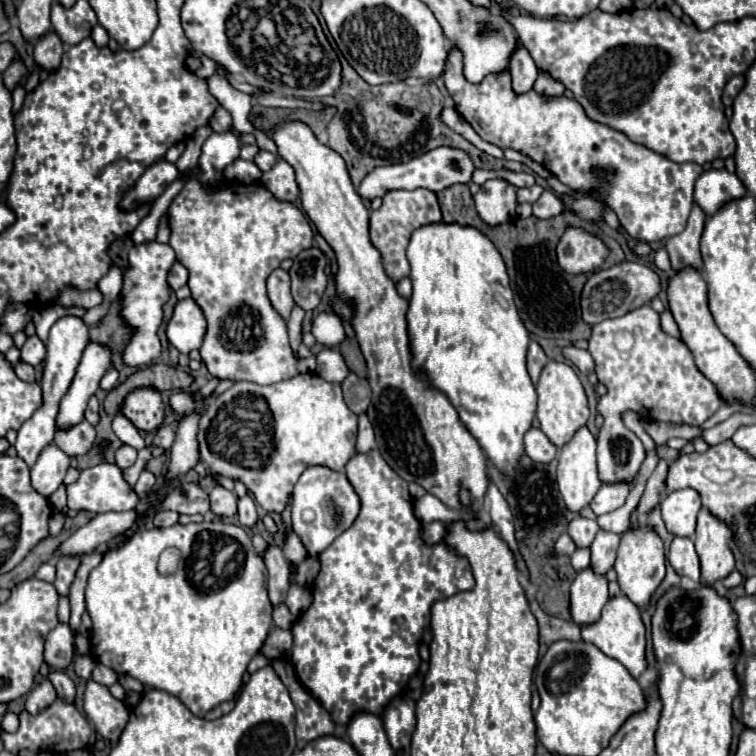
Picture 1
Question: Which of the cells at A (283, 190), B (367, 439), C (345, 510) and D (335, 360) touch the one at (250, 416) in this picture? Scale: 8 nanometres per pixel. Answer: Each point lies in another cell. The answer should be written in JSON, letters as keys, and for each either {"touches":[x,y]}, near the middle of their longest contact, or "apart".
{"A":"apart","B":{"touches":[356,434]},"C":{"touches":[311,466]},"D":{"touches":[326,380]}}

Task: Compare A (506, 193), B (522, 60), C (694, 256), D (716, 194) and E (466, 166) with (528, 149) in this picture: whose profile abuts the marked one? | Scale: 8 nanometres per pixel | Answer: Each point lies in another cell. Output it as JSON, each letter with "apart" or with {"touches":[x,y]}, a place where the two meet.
{"A":"apart","B":{"touches":[513,88]},"C":{"touches":[684,227]},"D":{"touches":[693,187]},"E":"apart"}

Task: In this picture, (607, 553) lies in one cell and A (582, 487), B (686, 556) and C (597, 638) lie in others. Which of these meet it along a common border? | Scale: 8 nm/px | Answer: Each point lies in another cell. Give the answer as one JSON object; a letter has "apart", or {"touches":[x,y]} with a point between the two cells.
{"A":"apart","B":"apart","C":"apart"}

